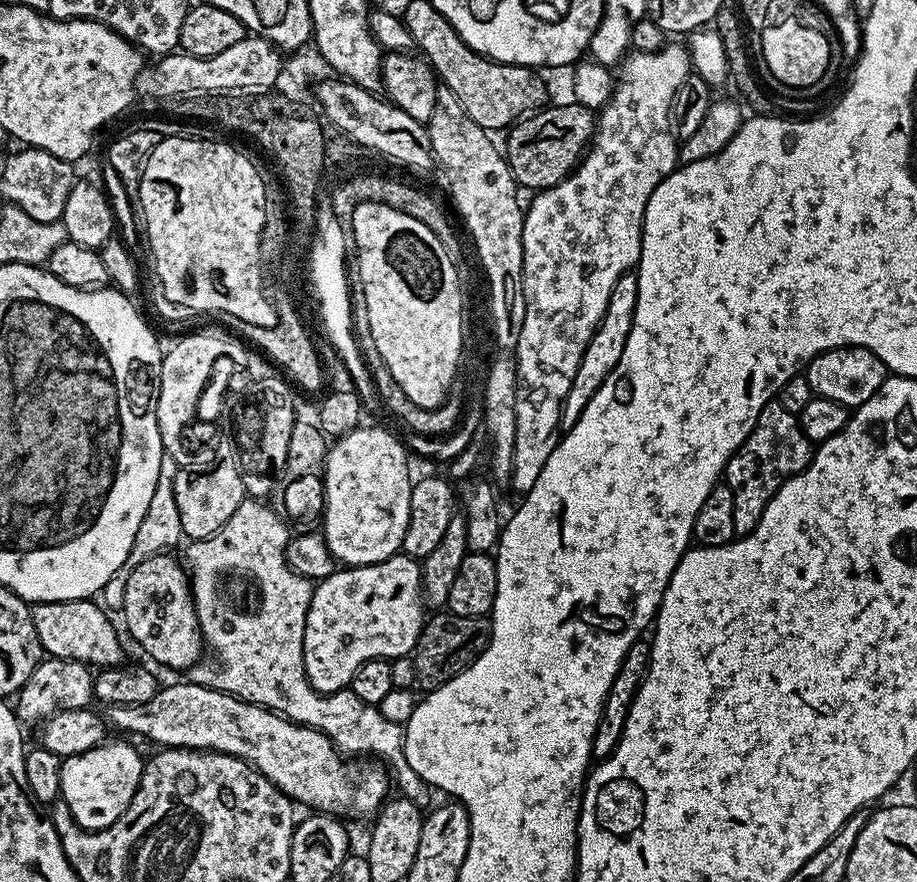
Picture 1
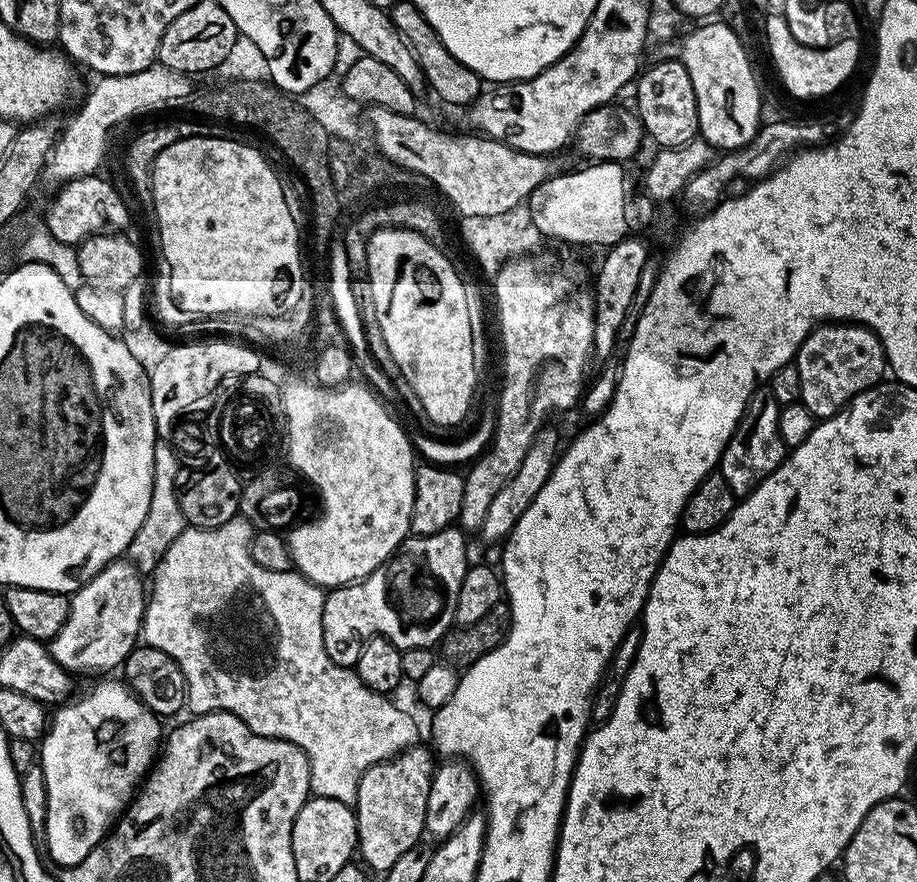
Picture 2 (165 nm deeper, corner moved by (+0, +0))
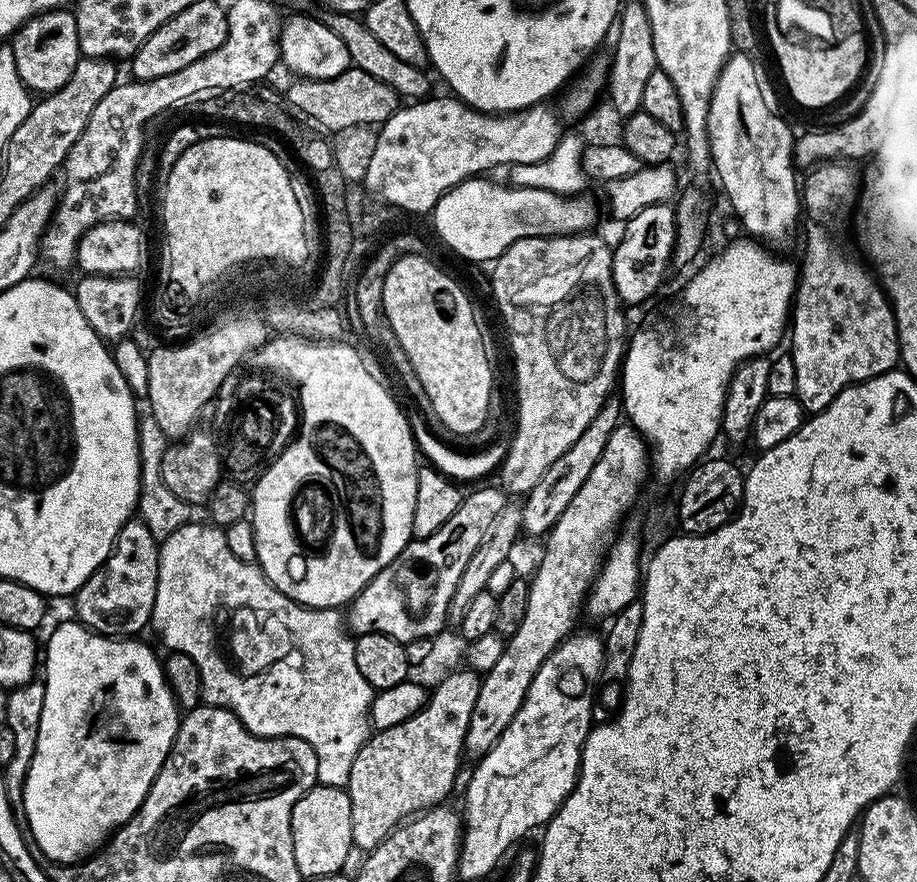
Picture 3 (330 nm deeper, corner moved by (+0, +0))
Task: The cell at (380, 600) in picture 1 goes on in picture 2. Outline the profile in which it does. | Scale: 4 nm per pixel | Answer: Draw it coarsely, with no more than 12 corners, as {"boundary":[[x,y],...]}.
{"boundary":[[456,526],[409,535],[323,597],[322,642],[352,668],[372,636],[439,645],[470,566]]}

